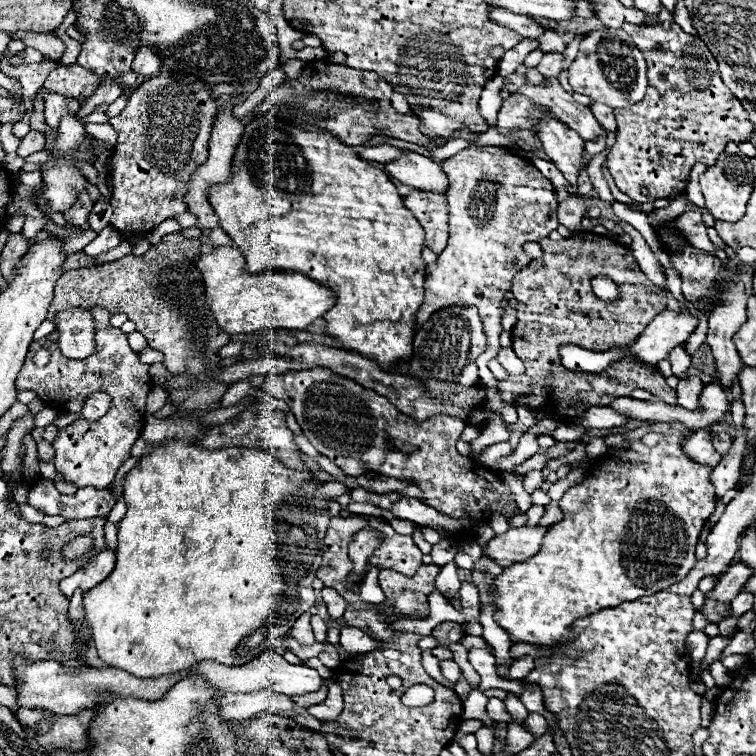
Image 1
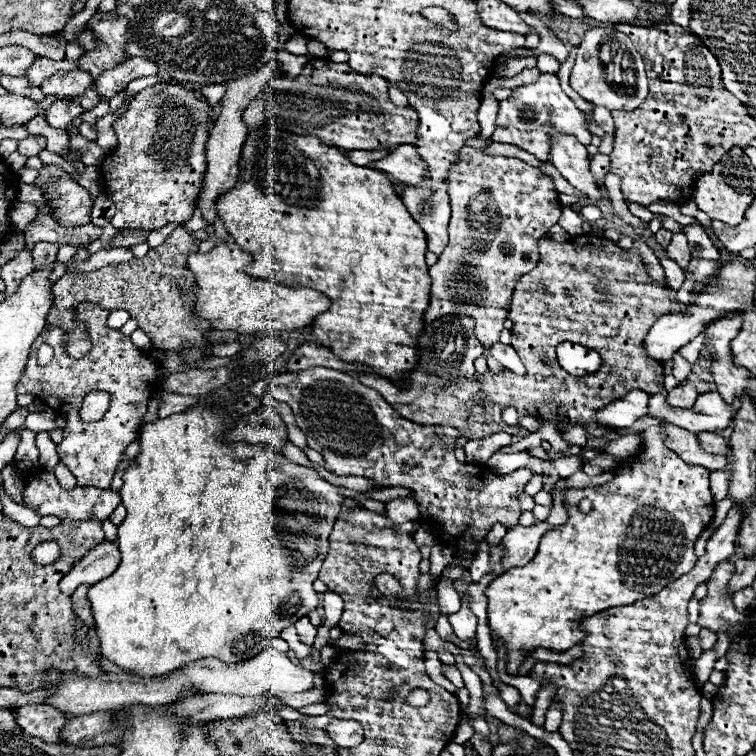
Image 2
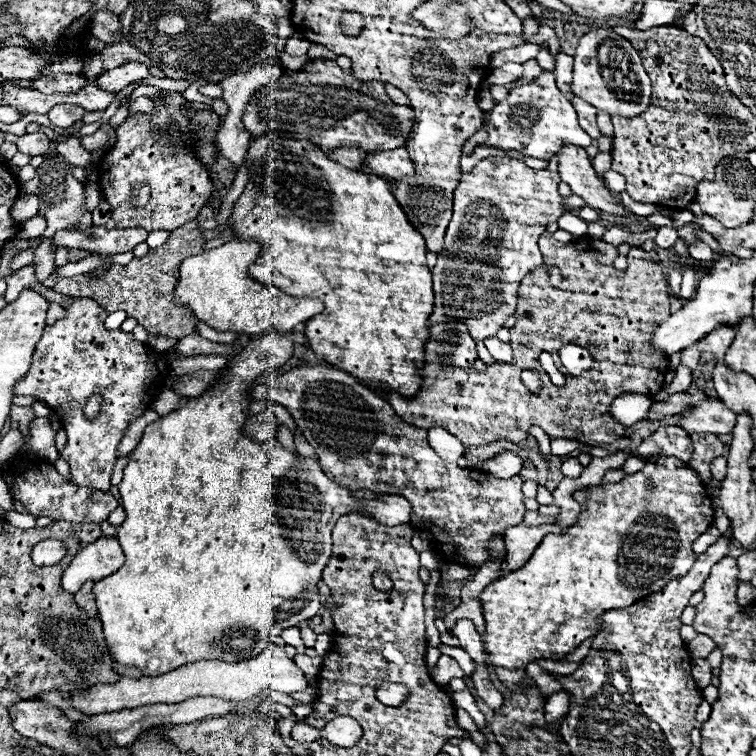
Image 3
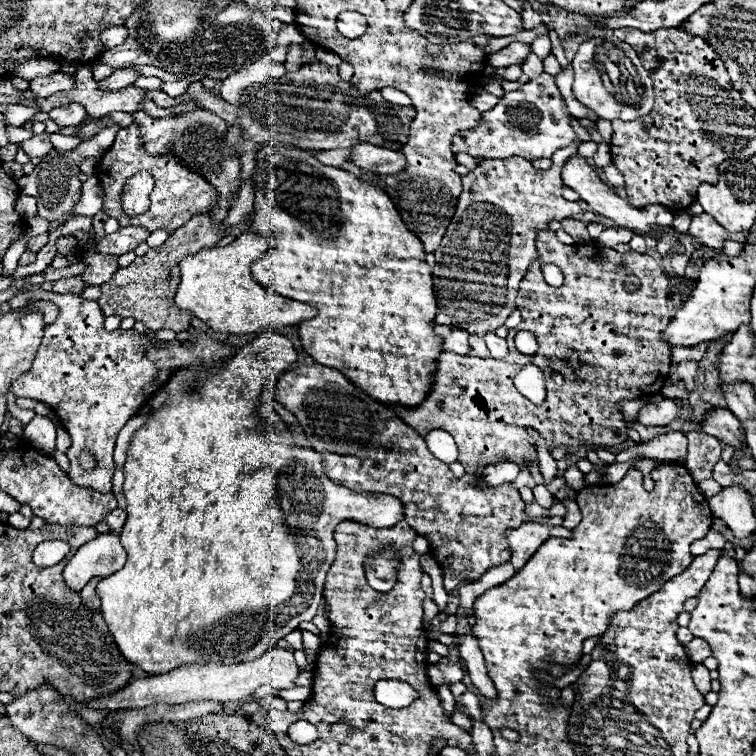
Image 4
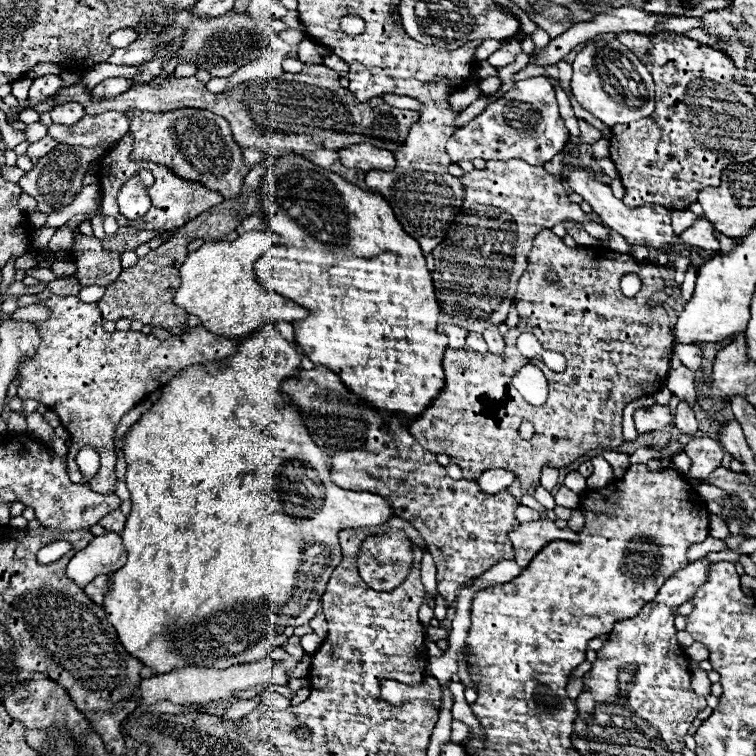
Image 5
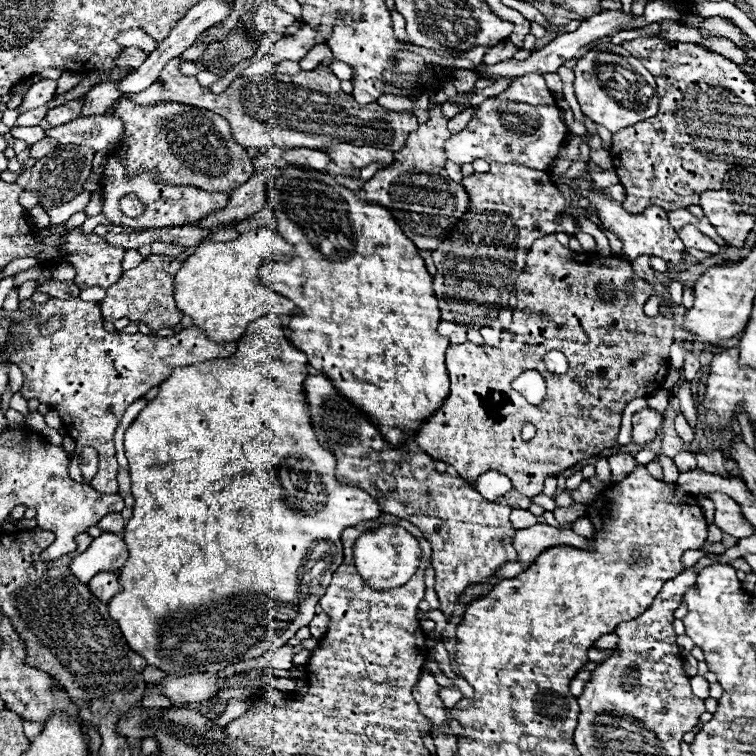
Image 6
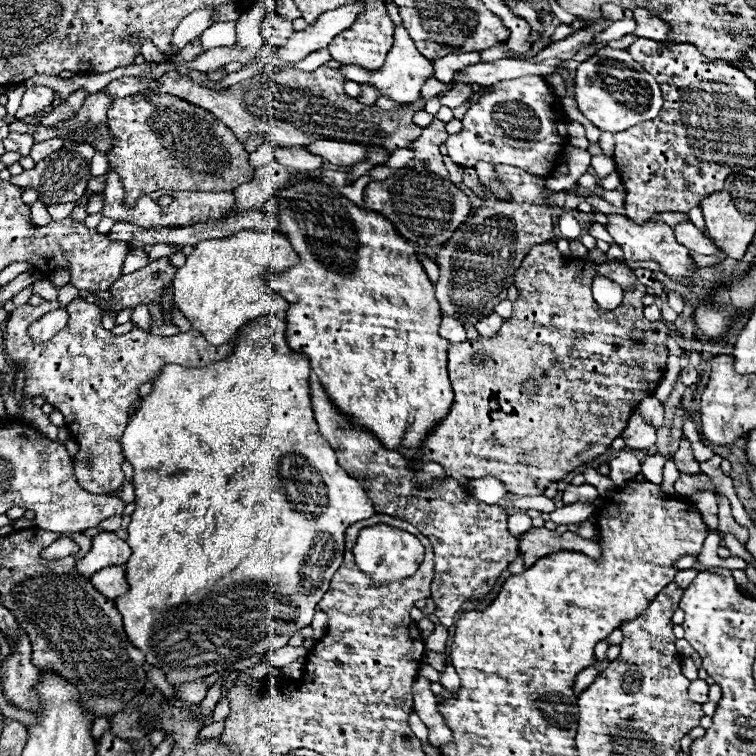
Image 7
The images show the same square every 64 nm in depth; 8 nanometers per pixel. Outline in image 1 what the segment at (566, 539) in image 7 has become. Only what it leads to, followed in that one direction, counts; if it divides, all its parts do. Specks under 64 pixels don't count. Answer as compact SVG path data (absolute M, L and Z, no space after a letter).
M522 526L510 528L506 534L492 538L486 546L488 556L500 566L512 566L516 562L526 562L540 550L546 526Z

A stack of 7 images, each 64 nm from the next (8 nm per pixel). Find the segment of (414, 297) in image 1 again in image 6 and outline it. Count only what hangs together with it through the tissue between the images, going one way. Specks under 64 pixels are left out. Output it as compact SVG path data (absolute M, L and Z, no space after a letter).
M286 168L282 172L282 176L278 176L274 180L274 184L270 184L270 192L268 192L268 204L274 210L274 218L278 224L278 230L284 238L290 240L290 244L294 244L296 248L296 256L290 262L276 262L276 260L268 260L262 264L260 276L262 280L272 286L278 294L286 296L288 300L292 300L298 308L298 316L290 316L290 342L302 350L308 356L308 362L312 368L316 368L320 374L324 374L326 378L334 380L332 386L338 390L338 394L342 394L348 402L352 402L378 430L380 434L392 444L392 446L400 446L404 444L406 438L416 436L416 432L420 430L420 426L430 418L430 414L434 414L434 410L438 410L448 398L450 392L450 382L448 382L448 372L446 372L446 348L450 346L446 336L440 336L436 332L438 324L440 324L440 310L438 310L438 300L434 296L432 290L432 276L428 274L424 260L418 256L418 248L406 240L406 236L402 236L402 230L398 228L398 224L394 222L394 218L390 216L390 212L386 212L386 208L376 206L376 204L368 204L364 200L360 200L352 190L338 186L334 182L334 178L326 172L318 172L318 170L308 170L308 168Z

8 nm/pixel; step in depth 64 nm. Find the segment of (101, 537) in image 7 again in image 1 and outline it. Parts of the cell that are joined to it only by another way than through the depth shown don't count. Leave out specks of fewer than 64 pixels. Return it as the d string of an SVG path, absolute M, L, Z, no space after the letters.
M106 548L106 550L98 552L94 558L90 558L90 562L80 566L72 576L64 578L60 582L60 590L66 598L70 598L76 588L82 588L82 590L94 588L96 584L100 584L102 580L106 580L112 574L114 566L116 566L116 552Z

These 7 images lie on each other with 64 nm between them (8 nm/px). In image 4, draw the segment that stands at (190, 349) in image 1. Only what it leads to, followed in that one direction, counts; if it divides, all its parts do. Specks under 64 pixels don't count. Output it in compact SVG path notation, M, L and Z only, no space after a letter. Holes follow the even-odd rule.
M198 214L188 224L174 230L160 248L150 248L144 256L138 256L130 266L120 268L110 282L102 284L102 296L98 298L104 316L122 316L144 322L152 332L168 328L174 332L184 332L190 328L192 314L180 310L174 304L174 294L180 284L180 260L206 246L214 246L228 234L224 224L214 224L210 214ZM80 276L56 280L52 286L52 292L56 292L56 294L80 294L82 290L84 290L84 282L80 280Z

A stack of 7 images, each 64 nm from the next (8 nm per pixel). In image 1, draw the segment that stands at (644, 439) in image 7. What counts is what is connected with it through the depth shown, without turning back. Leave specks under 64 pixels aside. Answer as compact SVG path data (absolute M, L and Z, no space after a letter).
M692 376L692 378L680 378L678 388L674 388L674 392L678 394L678 406L686 408L686 410L694 410L698 406L698 396L702 392L702 382L700 378Z

